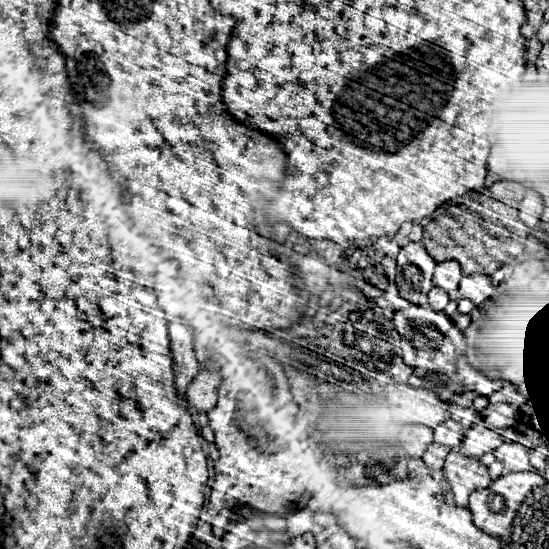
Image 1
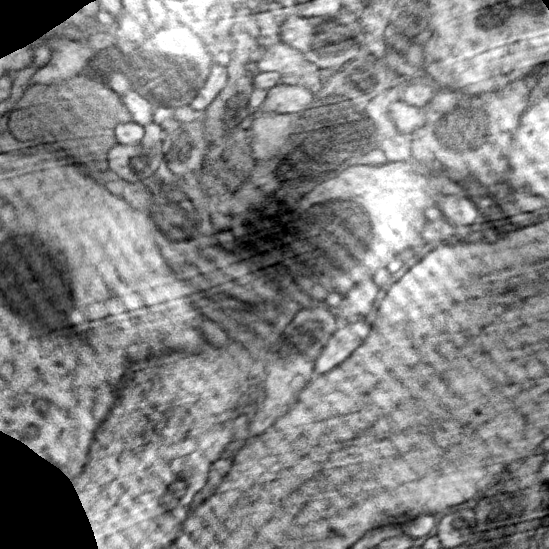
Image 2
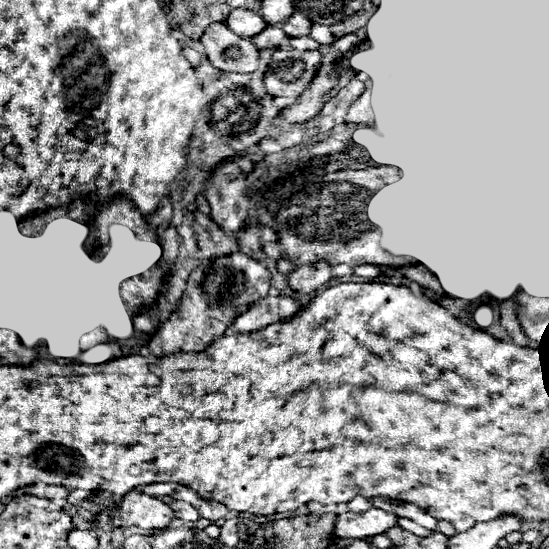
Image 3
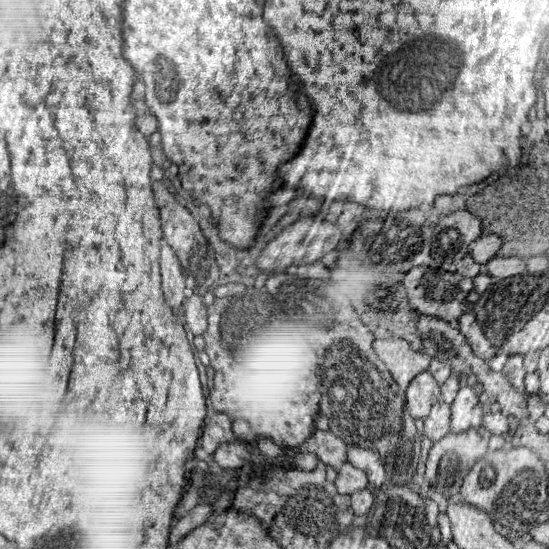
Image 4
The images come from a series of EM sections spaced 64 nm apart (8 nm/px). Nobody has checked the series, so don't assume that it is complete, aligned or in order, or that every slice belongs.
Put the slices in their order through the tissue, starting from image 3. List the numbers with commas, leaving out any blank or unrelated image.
3, 2, 4, 1

